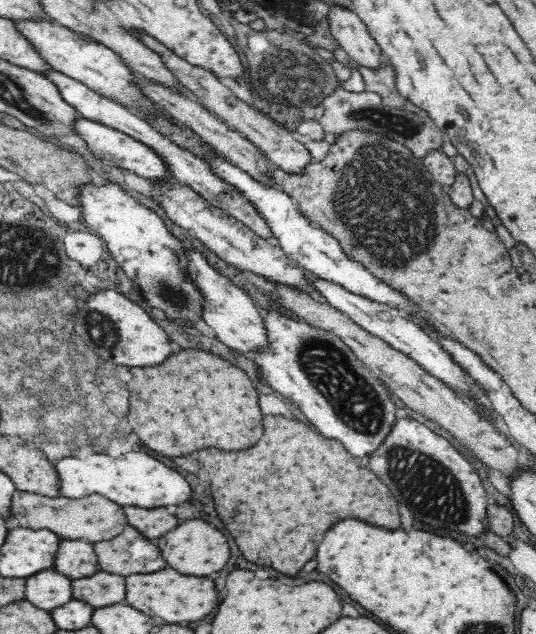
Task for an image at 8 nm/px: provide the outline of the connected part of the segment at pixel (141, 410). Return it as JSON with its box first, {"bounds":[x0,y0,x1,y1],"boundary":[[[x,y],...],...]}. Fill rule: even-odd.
{"bounds":[129,350,263,456],"boundary":[[[181,350],[179,354],[171,354],[167,362],[159,366],[131,367],[131,382],[129,386],[129,424],[133,426],[135,434],[141,438],[145,446],[165,456],[185,456],[189,452],[201,448],[221,448],[221,450],[245,450],[253,446],[263,434],[263,416],[257,404],[257,390],[249,376],[231,366],[231,362],[223,360],[217,354],[207,350]]]}

